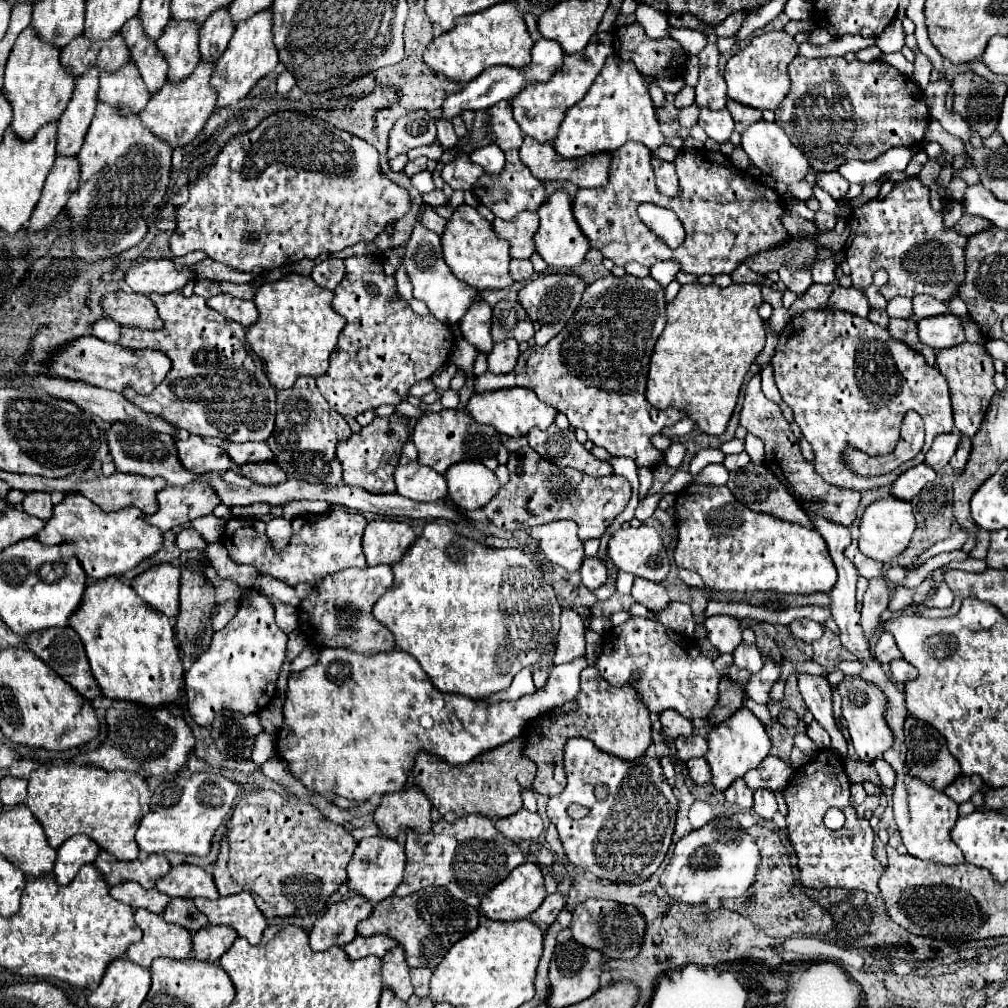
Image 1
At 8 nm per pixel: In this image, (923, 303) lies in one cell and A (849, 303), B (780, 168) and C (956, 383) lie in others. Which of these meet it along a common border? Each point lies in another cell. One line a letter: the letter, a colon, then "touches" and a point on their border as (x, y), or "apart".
A: apart
B: apart
C: apart

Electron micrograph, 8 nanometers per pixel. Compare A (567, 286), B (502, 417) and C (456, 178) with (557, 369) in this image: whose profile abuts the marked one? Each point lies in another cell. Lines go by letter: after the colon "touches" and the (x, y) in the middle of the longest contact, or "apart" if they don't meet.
A: touches (567, 320)
B: touches (524, 388)
C: apart

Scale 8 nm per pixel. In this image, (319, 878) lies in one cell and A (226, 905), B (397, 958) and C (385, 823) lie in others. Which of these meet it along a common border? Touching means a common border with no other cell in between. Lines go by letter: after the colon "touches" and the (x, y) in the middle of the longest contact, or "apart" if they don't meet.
A: touches (252, 898)
B: apart
C: apart

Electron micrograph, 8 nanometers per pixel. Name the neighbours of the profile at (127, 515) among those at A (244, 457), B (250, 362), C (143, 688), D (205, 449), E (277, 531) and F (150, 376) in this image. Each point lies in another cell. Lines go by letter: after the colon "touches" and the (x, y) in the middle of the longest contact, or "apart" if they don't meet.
A: apart
B: apart
C: touches (105, 578)
D: apart
E: apart
F: apart

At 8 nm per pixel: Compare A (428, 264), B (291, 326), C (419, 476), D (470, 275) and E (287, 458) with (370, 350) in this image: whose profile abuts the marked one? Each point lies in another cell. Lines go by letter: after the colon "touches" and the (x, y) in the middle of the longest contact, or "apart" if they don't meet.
A: touches (441, 321)
B: touches (338, 335)
C: apart
D: apart
E: touches (326, 399)

